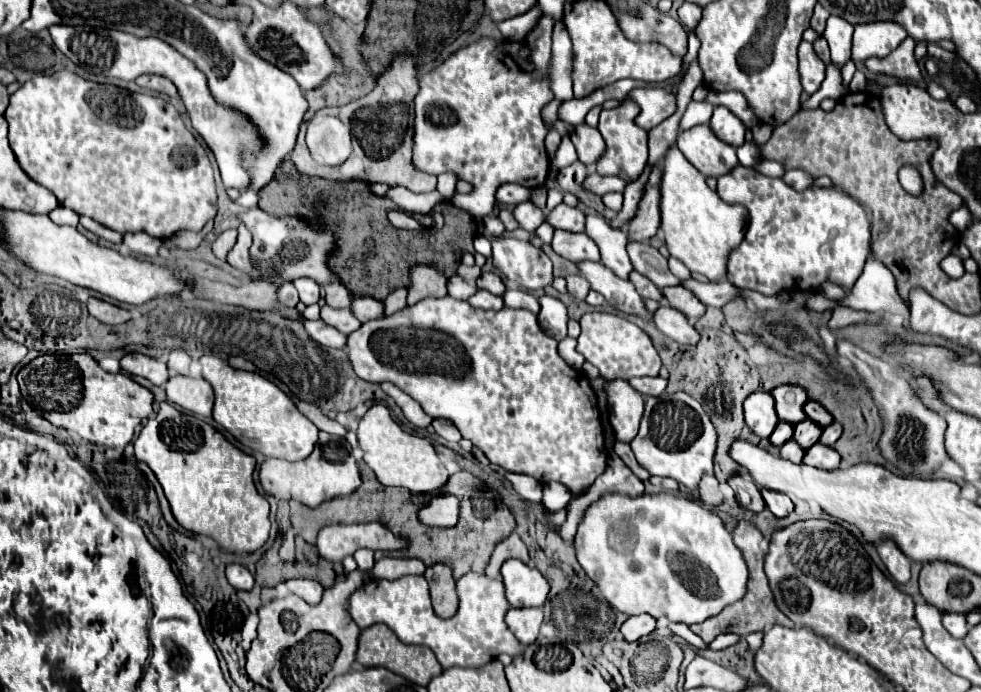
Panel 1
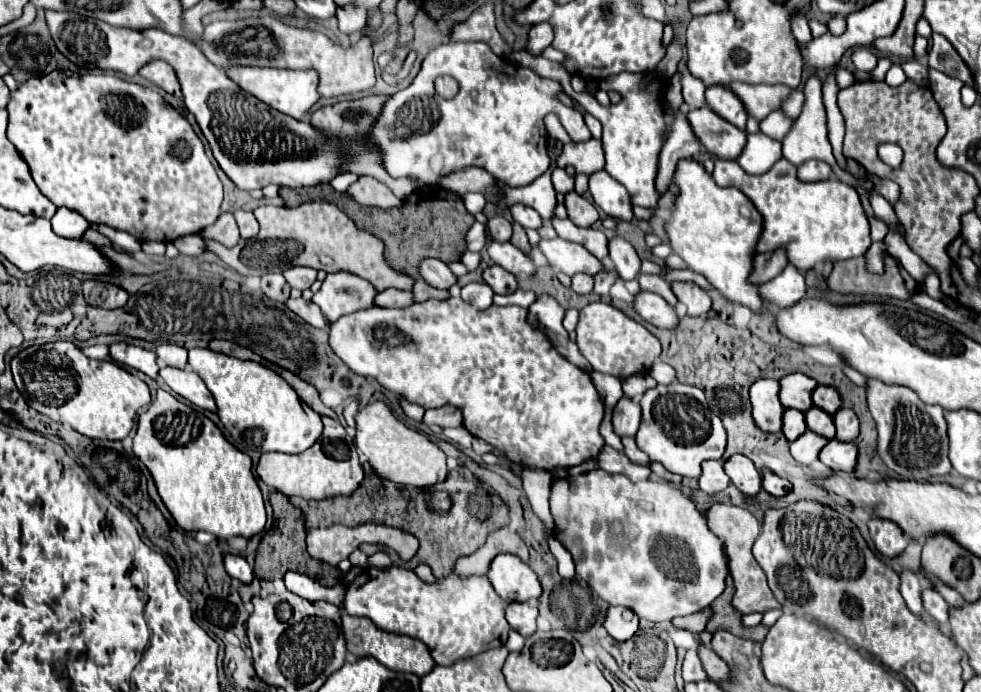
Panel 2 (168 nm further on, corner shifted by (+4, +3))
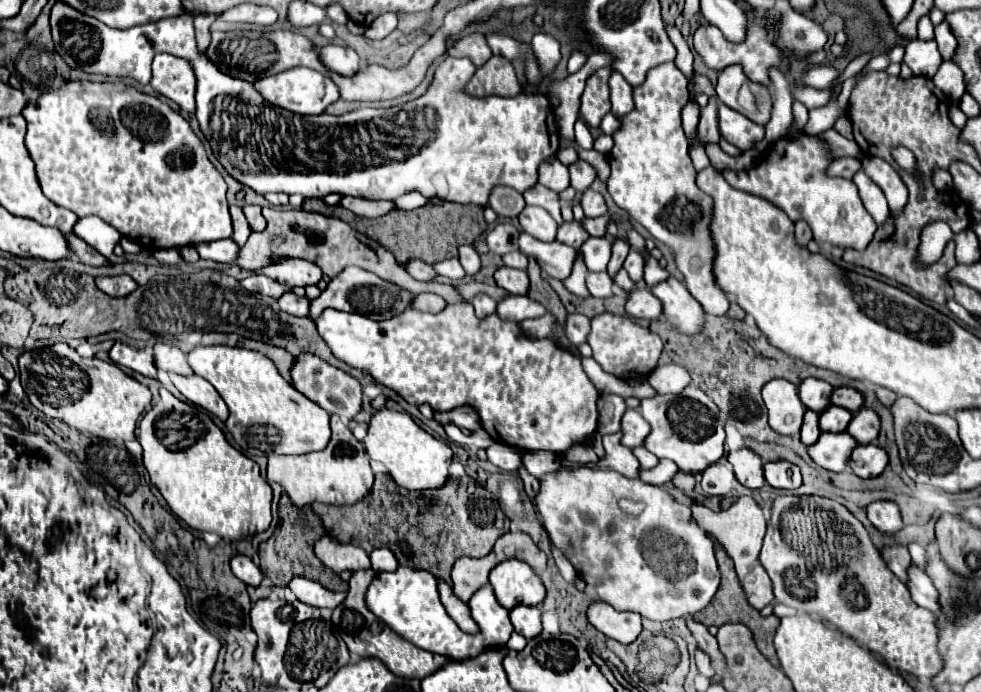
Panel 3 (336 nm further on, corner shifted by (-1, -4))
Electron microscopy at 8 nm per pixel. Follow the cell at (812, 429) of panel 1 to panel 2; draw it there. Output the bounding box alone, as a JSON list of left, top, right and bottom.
[805,407,835,439]

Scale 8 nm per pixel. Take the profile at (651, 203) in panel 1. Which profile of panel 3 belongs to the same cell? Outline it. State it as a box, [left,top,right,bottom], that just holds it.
[696,98,720,146]

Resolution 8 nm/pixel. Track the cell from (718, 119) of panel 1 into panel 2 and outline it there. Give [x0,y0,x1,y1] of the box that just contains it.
[705,85,749,129]

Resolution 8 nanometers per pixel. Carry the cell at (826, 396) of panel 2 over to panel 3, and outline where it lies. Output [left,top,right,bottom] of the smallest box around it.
[830,388,862,412]

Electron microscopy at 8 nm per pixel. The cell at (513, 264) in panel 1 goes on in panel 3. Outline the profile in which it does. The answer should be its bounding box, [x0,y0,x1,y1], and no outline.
[502,252,528,270]

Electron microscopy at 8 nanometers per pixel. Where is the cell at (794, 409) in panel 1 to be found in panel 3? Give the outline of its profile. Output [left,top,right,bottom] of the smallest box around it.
[798,378,832,412]

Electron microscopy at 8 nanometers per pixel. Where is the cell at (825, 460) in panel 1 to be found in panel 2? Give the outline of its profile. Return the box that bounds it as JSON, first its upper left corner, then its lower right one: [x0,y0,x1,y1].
[819,439,857,471]

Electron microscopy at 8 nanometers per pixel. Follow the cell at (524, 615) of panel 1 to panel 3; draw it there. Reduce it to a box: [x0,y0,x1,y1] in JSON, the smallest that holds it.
[510,606,542,640]

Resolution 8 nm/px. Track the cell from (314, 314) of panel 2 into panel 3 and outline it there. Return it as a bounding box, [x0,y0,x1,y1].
[278,292,310,318]

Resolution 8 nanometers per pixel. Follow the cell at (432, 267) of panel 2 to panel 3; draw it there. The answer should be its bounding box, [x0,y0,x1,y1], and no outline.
[404,260,438,282]

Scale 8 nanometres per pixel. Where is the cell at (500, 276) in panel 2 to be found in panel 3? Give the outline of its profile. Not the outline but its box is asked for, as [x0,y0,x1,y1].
[494,266,528,296]

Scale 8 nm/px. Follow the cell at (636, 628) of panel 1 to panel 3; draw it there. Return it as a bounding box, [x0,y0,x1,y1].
[588,602,642,644]

